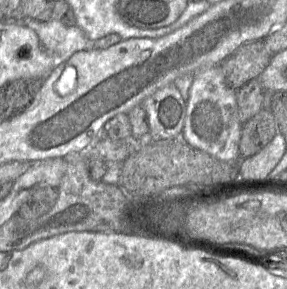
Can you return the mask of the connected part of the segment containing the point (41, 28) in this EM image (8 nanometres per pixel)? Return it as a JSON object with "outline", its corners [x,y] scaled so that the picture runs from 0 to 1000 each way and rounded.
{"outline":[[[91,62],[84,87],[115,100],[160,176],[192,204],[192,232],[233,211],[258,183],[321,170],[321,149],[268,90],[230,90],[206,73],[136,73]]]}

